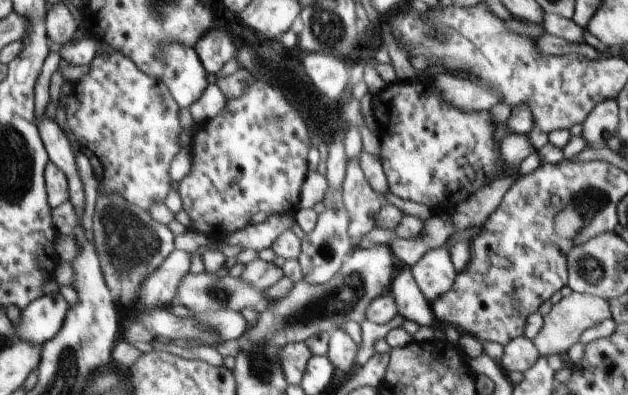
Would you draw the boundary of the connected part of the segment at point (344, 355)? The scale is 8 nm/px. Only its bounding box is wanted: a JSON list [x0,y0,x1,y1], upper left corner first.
[327,328,358,376]

